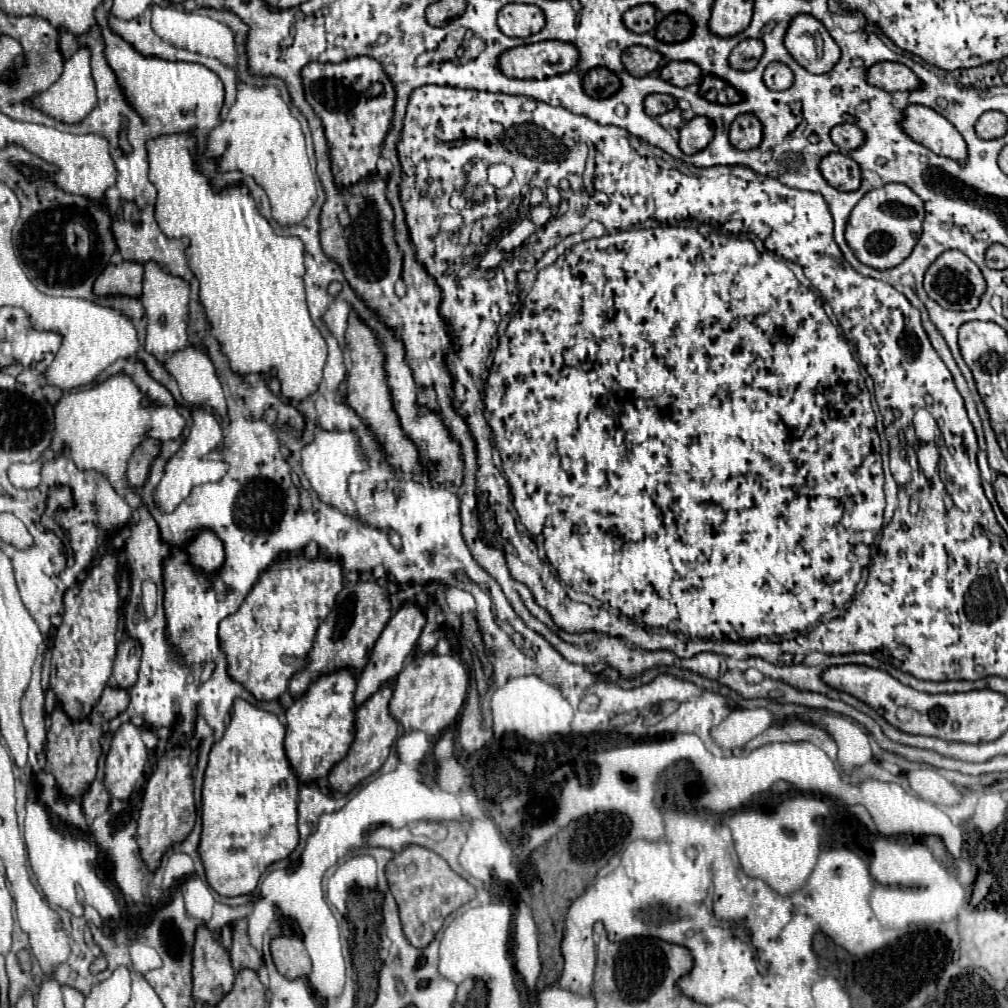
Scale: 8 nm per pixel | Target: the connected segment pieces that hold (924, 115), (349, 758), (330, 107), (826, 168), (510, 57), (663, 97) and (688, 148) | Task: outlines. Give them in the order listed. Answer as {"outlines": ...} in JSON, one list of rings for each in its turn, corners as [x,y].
{"outlines":[[[[917,104],[907,106],[903,114],[903,130],[915,142],[933,150],[937,156],[945,156],[951,160],[967,160],[967,144],[947,118],[943,118],[931,108]]],[[[389,680],[385,682],[371,698],[367,698],[359,708],[357,708],[357,726],[355,726],[355,740],[347,752],[347,756],[337,762],[329,774],[329,784],[339,790],[339,792],[349,792],[355,784],[359,784],[363,778],[371,776],[373,772],[377,772],[383,762],[387,760],[389,756],[389,750],[397,738],[397,732],[399,732],[399,724],[395,720],[395,716],[391,714],[389,710],[389,700],[393,696],[393,686],[395,686],[395,680]]],[[[357,56],[339,64],[311,62],[301,74],[305,98],[325,128],[335,182],[349,186],[373,174],[387,130],[391,130],[395,106],[395,88],[383,66],[371,56]]],[[[841,152],[827,154],[821,160],[821,174],[833,188],[843,190],[843,192],[857,190],[861,184],[859,164]]],[[[545,40],[507,50],[499,58],[499,66],[509,78],[541,80],[573,70],[579,64],[579,50],[571,42]]],[[[651,94],[645,98],[645,112],[649,116],[659,116],[673,108],[677,108],[677,100],[671,98],[669,94]]],[[[695,116],[679,130],[679,146],[685,154],[695,154],[707,148],[711,138],[713,138],[711,120],[705,116]]]]}

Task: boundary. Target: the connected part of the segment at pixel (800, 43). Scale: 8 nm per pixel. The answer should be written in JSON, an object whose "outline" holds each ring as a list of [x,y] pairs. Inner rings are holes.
{"outline":[[[799,14],[793,18],[785,34],[785,48],[791,52],[797,64],[813,74],[833,70],[835,62],[841,58],[841,50],[829,36],[827,28],[809,14]]]}

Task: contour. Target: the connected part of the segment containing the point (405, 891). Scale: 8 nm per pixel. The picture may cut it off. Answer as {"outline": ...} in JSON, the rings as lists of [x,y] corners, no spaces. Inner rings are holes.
{"outline":[[[407,846],[387,864],[387,882],[397,900],[403,932],[415,948],[427,946],[445,918],[475,896],[475,888],[455,874],[449,864],[435,852],[421,846]]]}

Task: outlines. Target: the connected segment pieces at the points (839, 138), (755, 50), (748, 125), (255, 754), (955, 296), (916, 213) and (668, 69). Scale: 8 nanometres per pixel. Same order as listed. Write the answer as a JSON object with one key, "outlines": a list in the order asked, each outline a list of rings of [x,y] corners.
{"outlines":[[[[839,124],[831,130],[833,142],[839,146],[841,152],[849,152],[859,148],[865,142],[865,134],[857,124]]],[[[747,38],[743,42],[739,42],[731,56],[729,56],[729,64],[735,68],[735,70],[753,70],[759,62],[759,58],[763,56],[763,42],[759,42],[757,38]]],[[[739,114],[729,130],[729,142],[737,150],[757,148],[763,140],[763,124],[755,114]]],[[[243,698],[233,702],[231,722],[219,742],[213,744],[209,766],[203,782],[203,832],[199,856],[205,866],[207,882],[221,896],[239,896],[255,890],[265,868],[277,860],[287,858],[299,842],[297,832],[297,804],[299,804],[299,778],[285,754],[283,746],[285,726],[273,712],[261,710]]],[[[959,250],[943,252],[925,272],[925,292],[945,310],[973,310],[979,306],[979,300],[985,290],[987,284],[981,270]]],[[[885,184],[867,192],[859,204],[853,208],[845,240],[855,256],[877,270],[887,270],[899,266],[915,248],[921,236],[921,224],[925,218],[923,200],[905,184]]],[[[667,62],[661,68],[661,78],[671,82],[673,86],[691,86],[699,84],[703,78],[703,72],[693,62]]]]}

